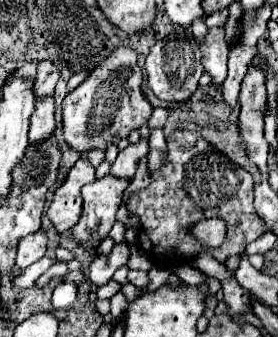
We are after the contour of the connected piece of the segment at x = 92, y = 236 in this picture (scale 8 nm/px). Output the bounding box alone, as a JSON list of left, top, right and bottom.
[71,173,127,257]

